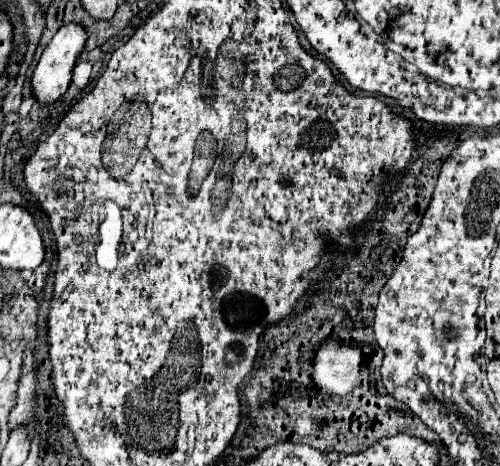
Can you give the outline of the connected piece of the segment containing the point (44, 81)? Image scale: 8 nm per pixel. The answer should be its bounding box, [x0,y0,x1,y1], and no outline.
[31,24,85,106]

